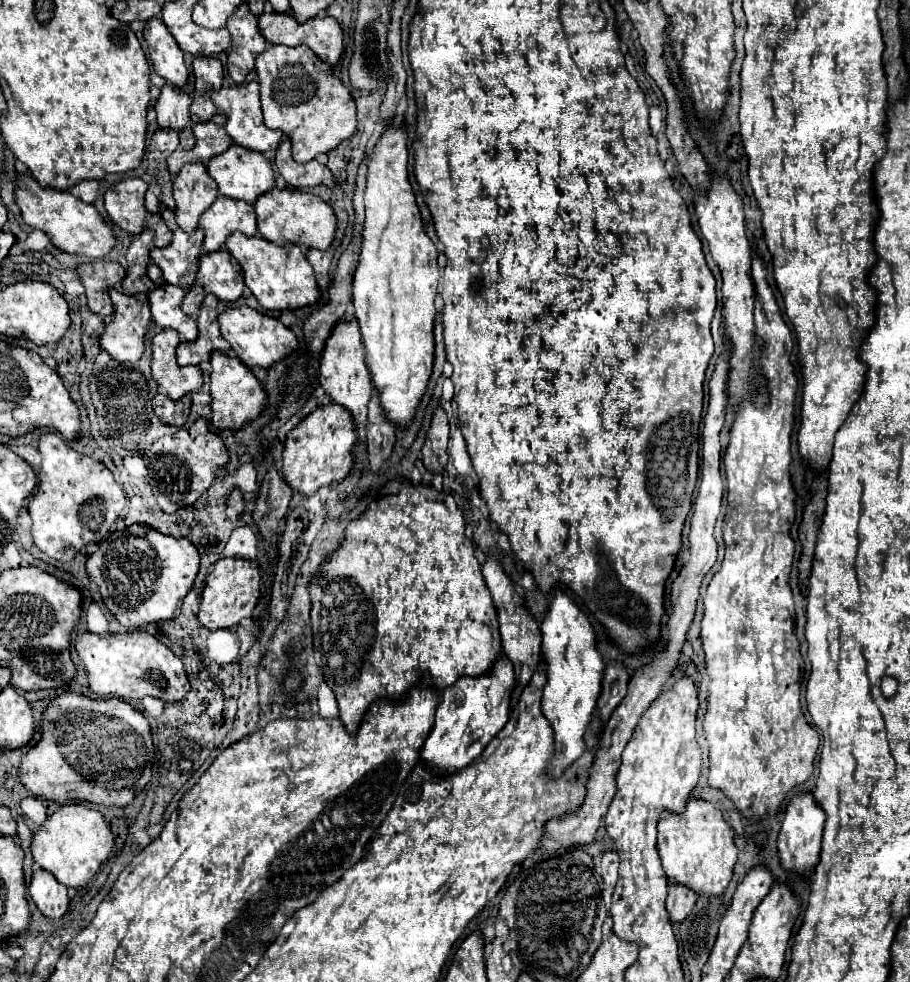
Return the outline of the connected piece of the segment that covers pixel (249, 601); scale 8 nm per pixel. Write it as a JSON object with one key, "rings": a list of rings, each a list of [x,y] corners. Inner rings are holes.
{"rings":[[[220,558],[214,564],[212,574],[206,580],[204,596],[200,602],[198,620],[208,630],[218,628],[236,628],[242,620],[254,616],[254,608],[260,598],[260,570],[254,560],[242,558]]]}

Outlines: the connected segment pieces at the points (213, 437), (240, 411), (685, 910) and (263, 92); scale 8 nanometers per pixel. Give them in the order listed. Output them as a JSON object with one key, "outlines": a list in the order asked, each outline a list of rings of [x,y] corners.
{"outlines":[[[[198,418],[192,426],[180,428],[172,436],[160,438],[150,448],[150,452],[146,452],[144,460],[150,470],[150,484],[160,508],[164,512],[176,512],[194,504],[202,496],[202,492],[206,492],[212,486],[220,470],[228,464],[230,454],[222,438],[210,430],[208,420]]],[[[214,352],[210,358],[212,364],[212,374],[210,374],[210,394],[212,394],[212,424],[218,430],[240,430],[244,428],[248,422],[256,420],[262,410],[268,404],[268,394],[262,388],[260,380],[254,376],[254,372],[244,366],[238,358],[222,354],[222,352]]],[[[670,884],[668,888],[668,898],[666,898],[666,910],[670,914],[670,922],[684,922],[684,918],[688,918],[688,914],[692,912],[692,906],[696,904],[696,894],[692,890],[688,890],[686,886],[678,886],[678,884]]],[[[268,46],[256,58],[256,72],[260,80],[260,100],[264,110],[264,124],[272,130],[280,130],[292,142],[292,154],[296,162],[314,160],[318,154],[328,154],[340,142],[356,132],[356,104],[350,90],[334,74],[332,66],[322,62],[308,46]]]]}

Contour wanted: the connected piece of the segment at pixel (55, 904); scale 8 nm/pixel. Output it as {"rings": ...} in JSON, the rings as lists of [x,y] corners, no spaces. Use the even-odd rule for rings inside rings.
{"rings":[[[36,870],[28,890],[30,890],[30,896],[36,902],[38,910],[46,918],[60,920],[68,912],[68,906],[70,906],[68,888],[64,884],[56,882],[56,878],[52,878],[52,874],[48,874],[48,870]]]}

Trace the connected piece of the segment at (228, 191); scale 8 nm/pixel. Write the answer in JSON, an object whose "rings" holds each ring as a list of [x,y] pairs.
{"rings":[[[232,144],[226,152],[212,158],[208,162],[208,172],[216,180],[222,196],[228,196],[228,198],[234,198],[234,200],[244,200],[244,202],[250,202],[250,204],[254,204],[260,194],[264,194],[264,192],[268,192],[276,186],[272,164],[264,158],[264,154],[252,152],[252,150],[238,146],[238,144]]]}

